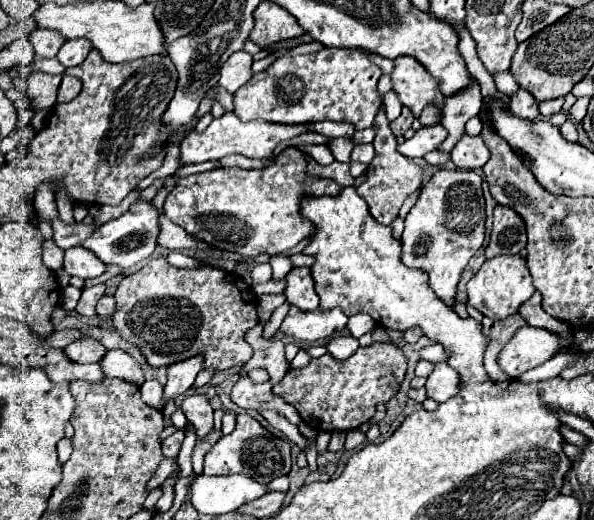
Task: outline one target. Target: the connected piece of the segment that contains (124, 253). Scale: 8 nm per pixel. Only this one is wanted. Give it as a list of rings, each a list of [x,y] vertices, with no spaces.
[[[136,200],[120,218],[106,222],[102,228],[98,228],[84,242],[84,248],[92,250],[104,264],[118,264],[122,268],[130,268],[146,260],[154,252],[160,234],[160,216],[162,212],[154,206],[152,200]]]

